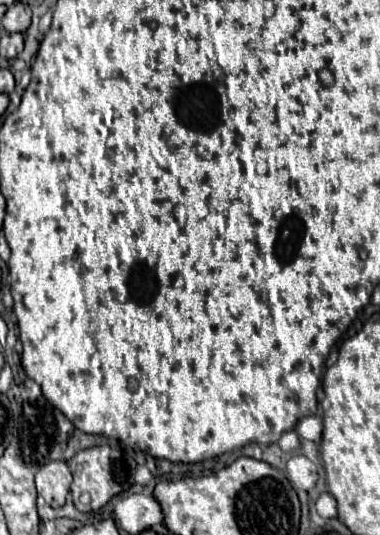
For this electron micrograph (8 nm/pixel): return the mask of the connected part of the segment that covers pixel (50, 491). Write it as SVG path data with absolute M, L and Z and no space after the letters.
M49 462L35 474L37 492L51 508L59 508L65 504L71 480L73 478L65 462Z

